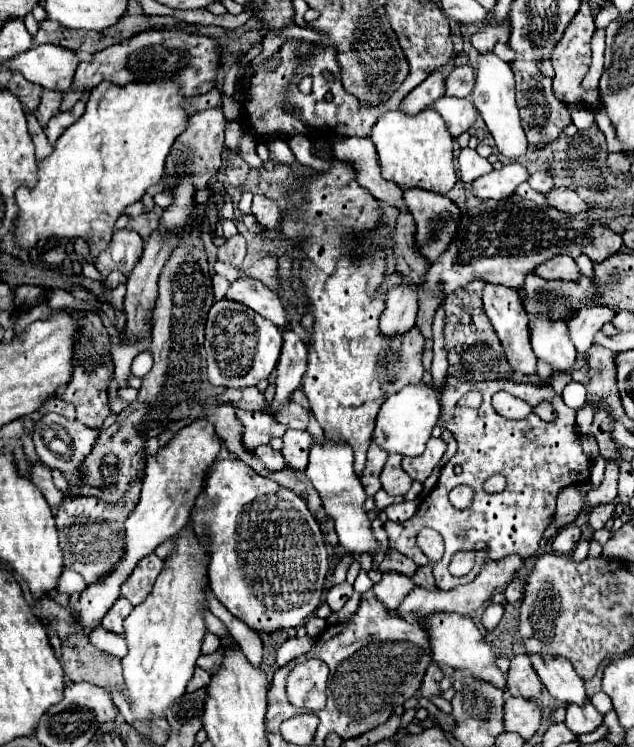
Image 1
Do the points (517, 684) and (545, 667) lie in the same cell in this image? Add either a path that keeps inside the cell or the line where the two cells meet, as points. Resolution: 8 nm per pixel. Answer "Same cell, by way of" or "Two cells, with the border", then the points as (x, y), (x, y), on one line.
Two cells, with the border (529, 656), (533, 669), (536, 671), (536, 674), (538, 674), (538, 676), (540, 677), (540, 680), (542, 681), (542, 684), (544, 684), (545, 688)

